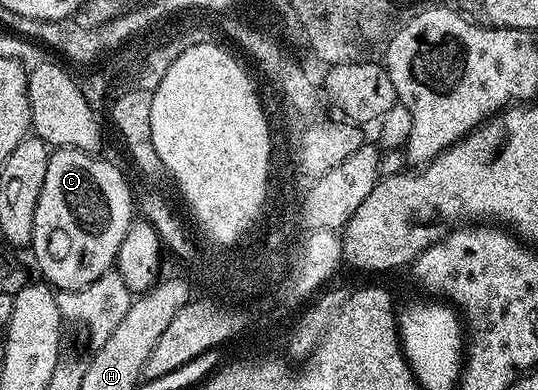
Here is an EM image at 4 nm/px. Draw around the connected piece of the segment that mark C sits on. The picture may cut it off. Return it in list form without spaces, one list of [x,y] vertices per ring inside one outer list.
[[[54,148],[49,155],[47,175],[43,179],[43,191],[39,191],[39,203],[35,207],[35,227],[31,252],[41,268],[46,282],[54,290],[70,290],[87,287],[100,276],[112,270],[118,260],[121,244],[130,225],[135,221],[135,199],[125,182],[125,177],[101,155],[84,153],[82,149]]]

